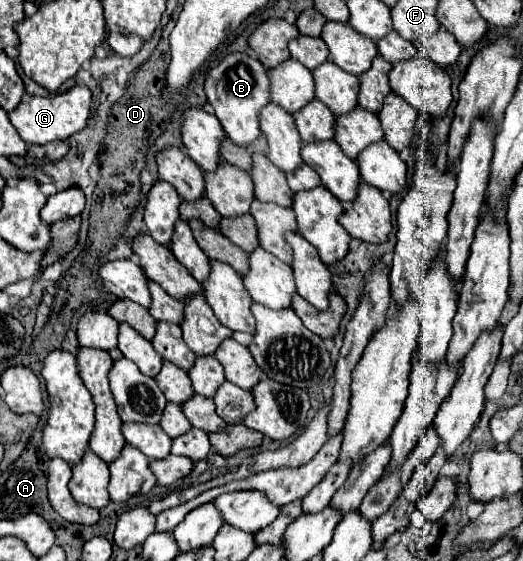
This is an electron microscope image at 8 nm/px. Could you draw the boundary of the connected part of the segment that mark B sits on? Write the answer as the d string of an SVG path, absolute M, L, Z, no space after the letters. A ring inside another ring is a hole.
M228 53L216 67L206 71L204 93L208 103L214 107L214 115L220 119L222 129L236 145L248 145L256 137L260 137L258 113L264 105L270 103L270 81L266 69L260 61L248 57L246 53Z

